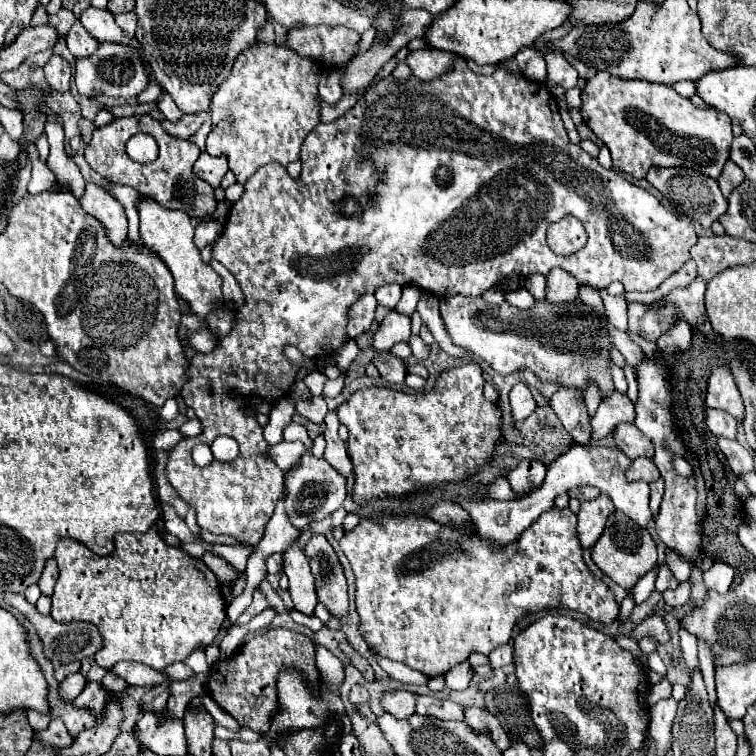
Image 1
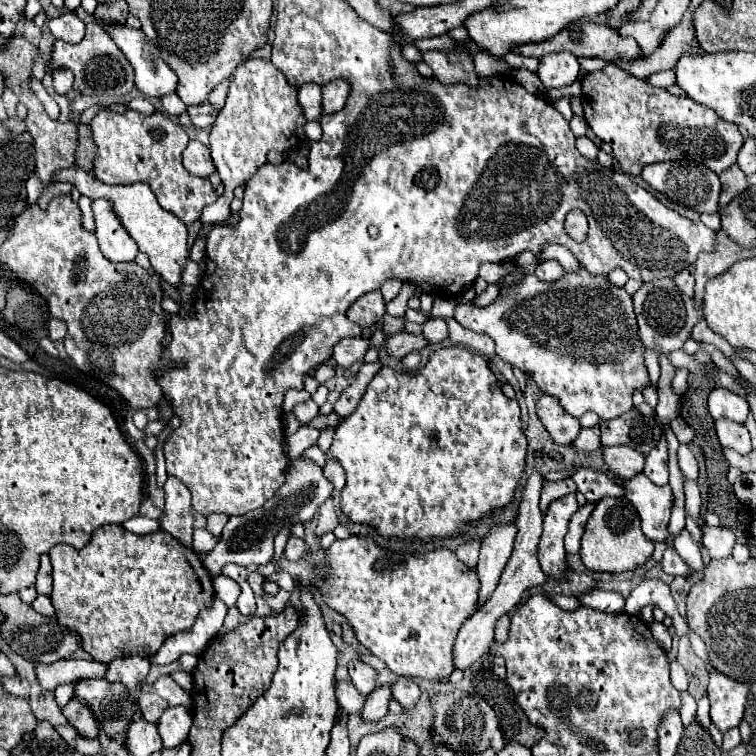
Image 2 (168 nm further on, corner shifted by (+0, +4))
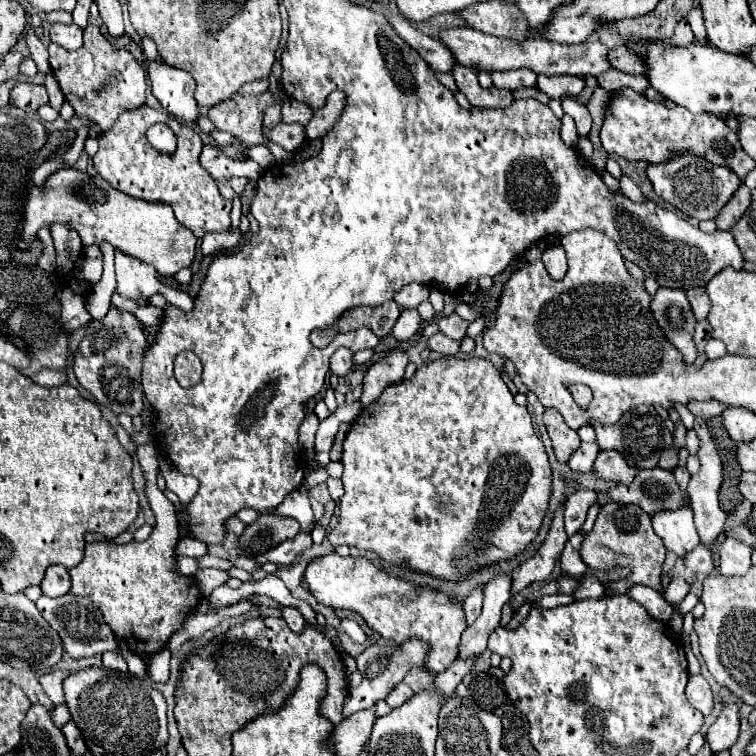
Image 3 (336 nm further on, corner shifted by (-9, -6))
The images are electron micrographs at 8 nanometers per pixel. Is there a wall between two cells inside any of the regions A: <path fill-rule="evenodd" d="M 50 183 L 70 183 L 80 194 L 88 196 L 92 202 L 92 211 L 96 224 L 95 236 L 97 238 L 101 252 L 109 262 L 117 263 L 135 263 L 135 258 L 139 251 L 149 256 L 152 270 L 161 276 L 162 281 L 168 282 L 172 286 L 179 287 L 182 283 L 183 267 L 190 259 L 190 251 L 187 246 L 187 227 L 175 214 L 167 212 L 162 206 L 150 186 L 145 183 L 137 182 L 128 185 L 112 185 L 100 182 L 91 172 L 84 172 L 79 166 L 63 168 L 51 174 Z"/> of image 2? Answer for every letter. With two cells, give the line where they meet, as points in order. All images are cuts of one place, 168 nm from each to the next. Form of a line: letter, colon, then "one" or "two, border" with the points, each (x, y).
A: two, border (93, 201), (97, 198), (103, 198), (109, 202), (112, 212), (140, 250)

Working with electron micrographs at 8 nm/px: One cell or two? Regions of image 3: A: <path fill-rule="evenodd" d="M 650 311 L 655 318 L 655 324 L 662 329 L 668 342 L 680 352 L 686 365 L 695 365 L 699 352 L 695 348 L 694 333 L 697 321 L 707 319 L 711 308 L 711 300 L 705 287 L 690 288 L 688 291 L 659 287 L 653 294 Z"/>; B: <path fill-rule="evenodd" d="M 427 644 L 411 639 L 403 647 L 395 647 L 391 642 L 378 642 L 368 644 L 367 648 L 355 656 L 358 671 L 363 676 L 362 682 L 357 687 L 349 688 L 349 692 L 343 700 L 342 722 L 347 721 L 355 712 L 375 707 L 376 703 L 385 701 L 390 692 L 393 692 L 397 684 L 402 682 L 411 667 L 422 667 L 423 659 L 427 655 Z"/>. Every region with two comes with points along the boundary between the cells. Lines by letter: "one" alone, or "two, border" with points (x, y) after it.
A: two, border (686, 291), (685, 294), (689, 306), (697, 320)
B: one

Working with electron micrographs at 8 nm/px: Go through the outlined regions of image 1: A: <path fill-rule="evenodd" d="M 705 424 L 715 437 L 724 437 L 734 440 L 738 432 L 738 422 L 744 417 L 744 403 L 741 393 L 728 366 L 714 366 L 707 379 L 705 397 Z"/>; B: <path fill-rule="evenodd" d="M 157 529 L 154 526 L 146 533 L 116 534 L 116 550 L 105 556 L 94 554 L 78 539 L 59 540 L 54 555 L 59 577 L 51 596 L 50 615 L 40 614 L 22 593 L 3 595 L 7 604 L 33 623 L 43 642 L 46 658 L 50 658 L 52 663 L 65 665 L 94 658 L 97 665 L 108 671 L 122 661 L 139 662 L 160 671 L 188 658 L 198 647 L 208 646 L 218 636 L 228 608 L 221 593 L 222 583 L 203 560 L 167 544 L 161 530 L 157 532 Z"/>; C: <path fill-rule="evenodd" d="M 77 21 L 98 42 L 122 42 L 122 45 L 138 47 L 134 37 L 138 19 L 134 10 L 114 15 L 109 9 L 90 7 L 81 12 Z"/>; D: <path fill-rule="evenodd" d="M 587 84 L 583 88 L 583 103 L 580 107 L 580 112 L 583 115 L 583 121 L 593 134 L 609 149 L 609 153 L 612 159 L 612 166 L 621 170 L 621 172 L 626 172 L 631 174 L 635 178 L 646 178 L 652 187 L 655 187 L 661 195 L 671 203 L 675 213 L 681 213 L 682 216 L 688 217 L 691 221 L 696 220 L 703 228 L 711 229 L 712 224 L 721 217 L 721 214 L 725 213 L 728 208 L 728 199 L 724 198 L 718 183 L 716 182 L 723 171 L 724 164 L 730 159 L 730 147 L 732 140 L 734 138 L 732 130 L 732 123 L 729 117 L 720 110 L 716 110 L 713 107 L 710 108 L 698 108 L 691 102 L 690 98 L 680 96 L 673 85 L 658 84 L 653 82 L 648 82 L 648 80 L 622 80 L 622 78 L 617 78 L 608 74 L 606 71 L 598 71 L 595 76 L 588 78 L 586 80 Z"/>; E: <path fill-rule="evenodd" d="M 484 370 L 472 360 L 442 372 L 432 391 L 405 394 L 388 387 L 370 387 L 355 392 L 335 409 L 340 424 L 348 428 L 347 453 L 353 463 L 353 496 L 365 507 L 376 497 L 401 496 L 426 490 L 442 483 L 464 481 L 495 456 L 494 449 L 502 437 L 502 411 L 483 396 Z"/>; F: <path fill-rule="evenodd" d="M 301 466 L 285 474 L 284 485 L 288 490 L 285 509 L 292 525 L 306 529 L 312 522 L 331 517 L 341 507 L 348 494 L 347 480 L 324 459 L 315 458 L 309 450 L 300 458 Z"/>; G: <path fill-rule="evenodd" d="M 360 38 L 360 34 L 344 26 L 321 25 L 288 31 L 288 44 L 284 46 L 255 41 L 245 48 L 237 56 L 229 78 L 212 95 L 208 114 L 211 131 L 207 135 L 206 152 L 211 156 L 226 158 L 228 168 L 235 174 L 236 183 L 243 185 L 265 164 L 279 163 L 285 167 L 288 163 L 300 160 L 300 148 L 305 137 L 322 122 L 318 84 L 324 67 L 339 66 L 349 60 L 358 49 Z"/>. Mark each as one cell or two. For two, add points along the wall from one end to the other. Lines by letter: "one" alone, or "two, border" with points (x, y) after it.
A: two, border (706, 407), (724, 409), (739, 421)
B: two, border (50, 614), (56, 621), (85, 620), (92, 622), (103, 638), (102, 649), (94, 657)
C: two, border (113, 14), (114, 21), (123, 32), (133, 37)
D: two, border (646, 177), (646, 172), (652, 166), (684, 166), (704, 173), (716, 180)
E: one
F: one
G: two, border (287, 45), (299, 54), (308, 56), (324, 66)

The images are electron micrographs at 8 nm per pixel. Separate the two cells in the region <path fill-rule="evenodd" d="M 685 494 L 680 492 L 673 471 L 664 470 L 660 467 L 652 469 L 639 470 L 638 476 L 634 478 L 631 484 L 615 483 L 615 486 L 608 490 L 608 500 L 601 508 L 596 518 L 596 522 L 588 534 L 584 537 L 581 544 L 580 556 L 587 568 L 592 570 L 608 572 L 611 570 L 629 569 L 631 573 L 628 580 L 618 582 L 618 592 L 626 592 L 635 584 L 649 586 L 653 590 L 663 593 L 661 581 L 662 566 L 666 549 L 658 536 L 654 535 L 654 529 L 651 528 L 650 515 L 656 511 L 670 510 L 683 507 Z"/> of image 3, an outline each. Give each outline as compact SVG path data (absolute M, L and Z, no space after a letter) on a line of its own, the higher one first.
M660 467L639 470L631 484L615 483L608 490L608 500L633 504L649 515L656 511L683 507L685 494L680 492L673 471Z
M606 502L599 511L596 522L581 544L580 556L587 568L608 572L611 570L629 569L628 580L618 582L618 592L626 592L635 584L649 586L663 593L661 581L662 566L666 549L651 528L651 518L642 508L633 504Z

